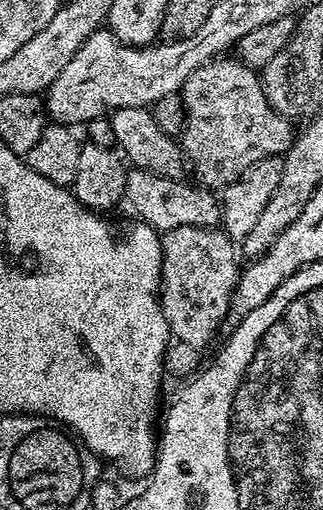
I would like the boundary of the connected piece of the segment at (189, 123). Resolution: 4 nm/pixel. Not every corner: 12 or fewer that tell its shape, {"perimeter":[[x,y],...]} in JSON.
{"perimeter":[[238,58],[181,89],[183,155],[222,190],[282,157],[292,121]]}

